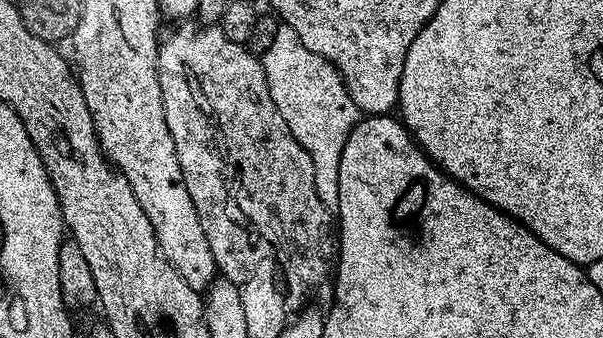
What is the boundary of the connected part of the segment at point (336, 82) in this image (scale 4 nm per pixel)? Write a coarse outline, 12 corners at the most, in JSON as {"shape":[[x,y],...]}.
{"shape":[[280,25],[261,61],[273,104],[338,207],[360,121],[335,65]]}

